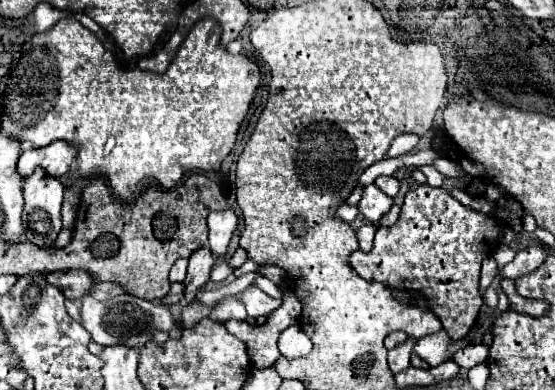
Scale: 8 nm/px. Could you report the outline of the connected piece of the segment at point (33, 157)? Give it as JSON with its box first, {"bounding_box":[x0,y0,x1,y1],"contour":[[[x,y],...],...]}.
{"bounding_box":[18,142,76,178],"contour":[[[54,142],[40,150],[24,150],[18,160],[18,174],[28,178],[36,168],[42,168],[48,176],[58,178],[70,170],[76,150],[66,142]]]}

